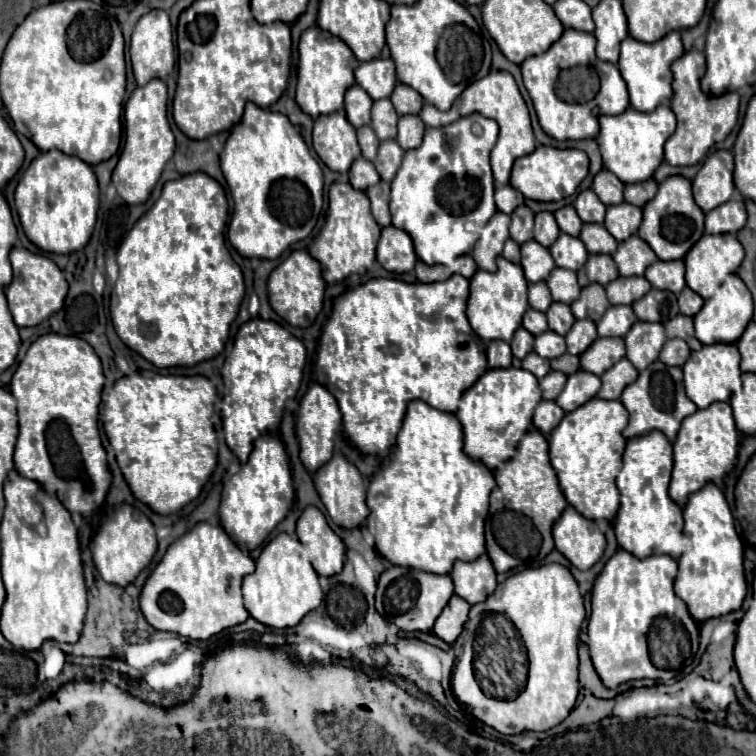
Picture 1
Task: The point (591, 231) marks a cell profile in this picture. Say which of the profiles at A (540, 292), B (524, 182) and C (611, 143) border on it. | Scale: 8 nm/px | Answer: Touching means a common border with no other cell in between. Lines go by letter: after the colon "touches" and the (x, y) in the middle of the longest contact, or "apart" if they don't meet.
A: apart
B: apart
C: apart

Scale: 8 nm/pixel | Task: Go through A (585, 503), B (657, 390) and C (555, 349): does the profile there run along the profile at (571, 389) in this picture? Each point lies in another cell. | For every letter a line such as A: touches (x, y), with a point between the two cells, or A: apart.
A: touches (580, 405)
B: apart
C: apart

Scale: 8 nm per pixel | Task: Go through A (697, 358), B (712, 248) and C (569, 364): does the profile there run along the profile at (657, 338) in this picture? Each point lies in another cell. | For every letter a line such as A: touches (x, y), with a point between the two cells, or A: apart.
A: apart
B: apart
C: apart

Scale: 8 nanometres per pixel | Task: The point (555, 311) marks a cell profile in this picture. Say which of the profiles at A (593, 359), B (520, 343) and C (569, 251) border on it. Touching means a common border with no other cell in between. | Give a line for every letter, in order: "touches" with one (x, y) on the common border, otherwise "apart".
A: apart
B: apart
C: apart

